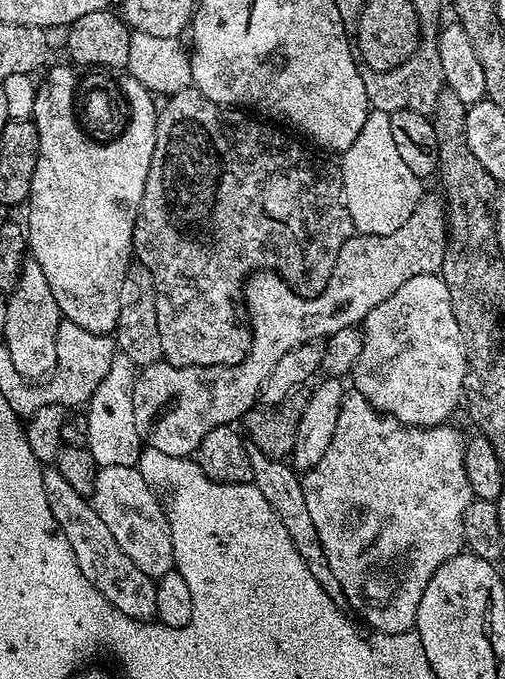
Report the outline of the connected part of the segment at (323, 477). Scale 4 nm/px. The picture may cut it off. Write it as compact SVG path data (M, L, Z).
M354 390L345 391L342 398L342 410L338 410L338 426L334 429L334 438L322 462L314 466L309 472L303 473L304 497L306 507L310 509L310 519L314 521L314 530L318 530L318 542L326 552L326 562L330 570L334 570L334 578L338 578L340 596L348 599L348 604L354 611L369 624L373 633L385 632L386 634L402 634L404 631L415 629L418 602L422 602L422 594L438 566L450 558L460 555L465 547L464 543L464 515L466 506L473 500L470 478L466 478L466 462L464 461L465 437L460 437L460 432L452 426L439 428L409 428L407 424L399 424L392 416L377 412L362 394Z

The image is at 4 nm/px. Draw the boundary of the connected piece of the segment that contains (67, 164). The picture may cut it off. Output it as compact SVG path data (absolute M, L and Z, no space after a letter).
M68 62L54 64L43 73L44 81L39 81L30 113L38 130L38 166L26 201L28 252L31 259L42 266L42 274L46 274L46 282L50 282L50 294L54 294L54 302L58 302L58 310L67 323L82 326L82 330L112 334L118 322L118 294L122 294L122 278L129 264L68 264L68 200L72 200L72 232L108 232L108 236L112 236L112 232L124 232L124 228L128 228L128 233L134 234L146 174L150 174L150 158L154 158L158 104L138 78L124 74L124 92L128 92L128 100L132 100L132 128L128 128L124 140L116 140L116 144L108 144L108 148L96 148L96 144L88 144L88 140L76 132L76 124L72 124L72 80L78 75L77 69Z

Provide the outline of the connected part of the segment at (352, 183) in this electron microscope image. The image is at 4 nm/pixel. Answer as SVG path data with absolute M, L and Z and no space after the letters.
M369 111L358 138L339 157L338 171L344 180L344 197L350 210L352 227L357 233L369 236L389 236L398 230L400 221L416 208L422 195L421 177L410 174L406 162L402 162L394 138L390 138L390 115Z

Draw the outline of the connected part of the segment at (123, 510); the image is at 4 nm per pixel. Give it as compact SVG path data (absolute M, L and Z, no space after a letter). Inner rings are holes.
M106 466L96 473L94 490L90 497L92 509L106 522L110 534L114 534L114 542L122 546L122 554L142 570L142 574L159 578L176 566L174 558L174 542L172 541L172 525L168 523L168 513L156 501L157 493L148 484L139 467Z

